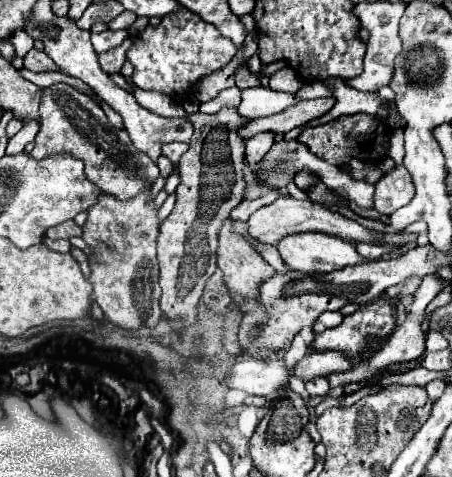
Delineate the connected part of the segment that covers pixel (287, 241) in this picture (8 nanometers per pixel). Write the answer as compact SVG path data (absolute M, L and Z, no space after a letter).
M317 232L285 236L277 244L277 250L291 270L309 272L309 274L333 272L337 268L361 264L367 260L357 252L355 244Z

